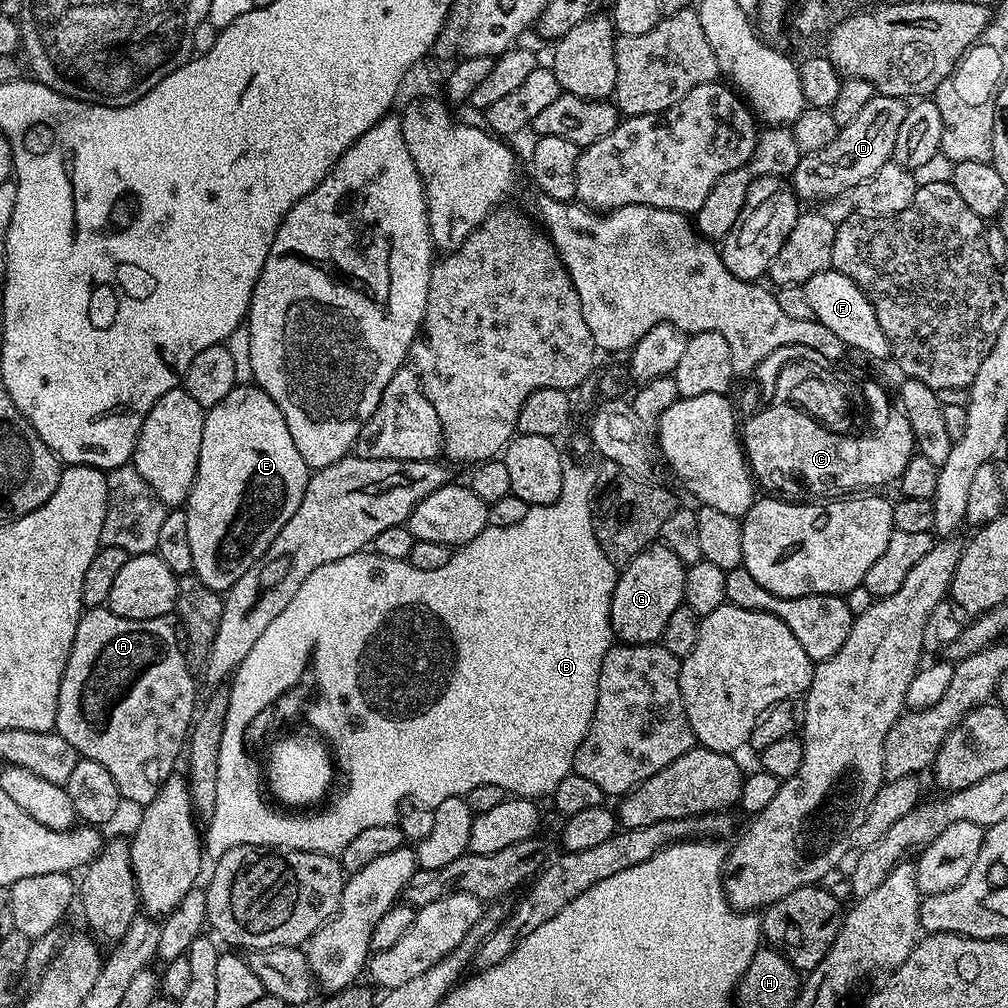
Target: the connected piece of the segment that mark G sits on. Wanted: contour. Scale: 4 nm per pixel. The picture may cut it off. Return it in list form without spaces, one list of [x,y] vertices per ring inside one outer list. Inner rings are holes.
[[[653,542],[619,569],[610,602],[612,635],[622,644],[654,644],[659,641],[670,614],[684,603],[686,566],[662,542]]]

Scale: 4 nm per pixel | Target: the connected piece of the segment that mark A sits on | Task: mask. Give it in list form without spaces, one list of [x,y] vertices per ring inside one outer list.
[[[106,606],[103,608],[90,608],[87,609],[81,615],[80,621],[78,622],[78,630],[74,630],[74,646],[70,650],[70,658],[66,662],[66,670],[62,674],[62,682],[60,683],[60,689],[58,690],[58,714],[56,715],[56,727],[54,729],[62,738],[66,738],[66,742],[70,742],[70,746],[74,746],[74,750],[85,760],[97,760],[102,766],[106,766],[107,772],[110,774],[110,778],[114,778],[114,786],[118,786],[121,797],[125,801],[128,800],[132,804],[137,804],[137,806],[143,806],[152,801],[153,798],[158,794],[158,790],[164,781],[168,779],[169,776],[173,775],[174,769],[172,768],[176,764],[176,759],[181,759],[182,753],[186,748],[186,737],[188,735],[189,728],[192,727],[192,721],[198,711],[198,700],[196,704],[196,680],[197,677],[188,668],[188,663],[184,657],[184,648],[182,647],[181,637],[178,635],[178,628],[175,623],[169,617],[159,616],[158,618],[150,618],[149,620],[131,620],[130,618],[122,618],[118,614],[114,614]]]

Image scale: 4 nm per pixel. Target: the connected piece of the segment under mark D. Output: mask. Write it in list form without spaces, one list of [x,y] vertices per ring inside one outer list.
[[[877,94],[866,102],[866,107],[854,118],[854,122],[843,125],[839,134],[823,150],[801,155],[797,168],[790,175],[790,183],[801,201],[832,200],[835,196],[851,193],[870,174],[875,174],[881,166],[892,159],[894,142],[898,130],[910,107],[909,101],[902,96],[881,96]]]

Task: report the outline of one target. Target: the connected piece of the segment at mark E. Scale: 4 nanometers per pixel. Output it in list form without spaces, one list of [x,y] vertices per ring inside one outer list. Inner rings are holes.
[[[255,383],[237,384],[218,406],[207,409],[202,426],[202,450],[198,450],[198,470],[183,509],[186,535],[190,537],[190,555],[194,558],[194,575],[210,586],[210,590],[227,594],[234,582],[264,557],[270,542],[274,542],[282,526],[290,522],[294,510],[298,510],[302,502],[302,494],[306,494],[309,475],[308,463],[302,454],[298,454],[294,438],[290,438],[282,410],[266,390],[257,388]]]

